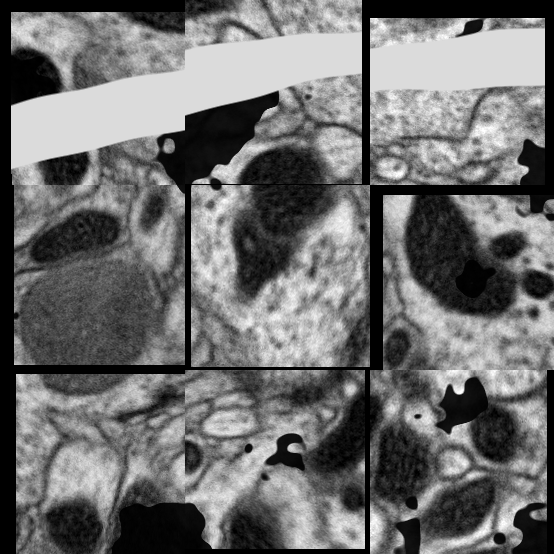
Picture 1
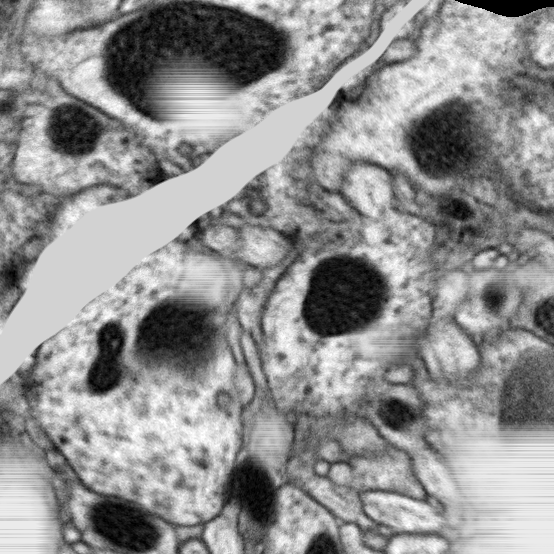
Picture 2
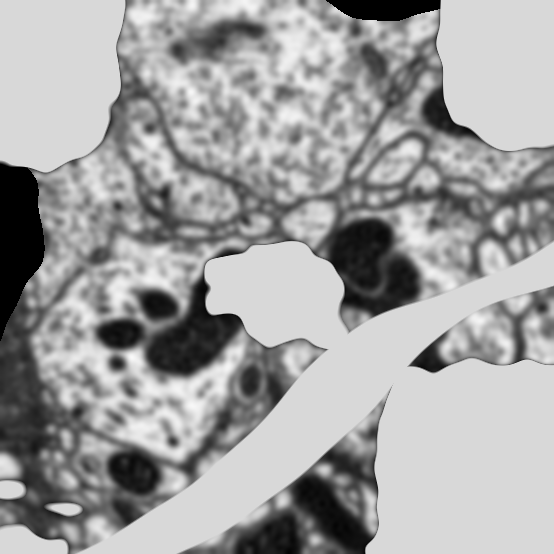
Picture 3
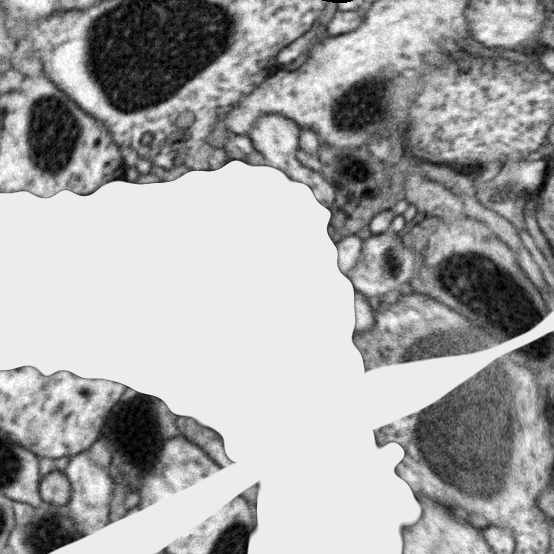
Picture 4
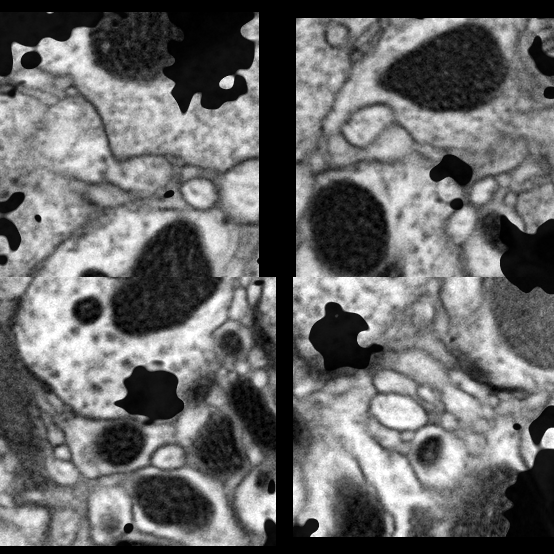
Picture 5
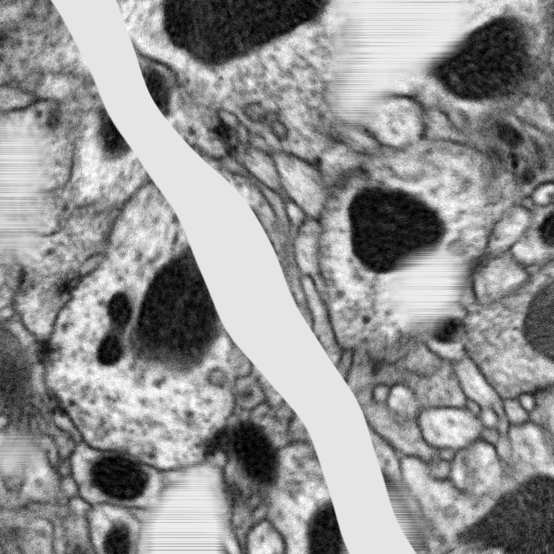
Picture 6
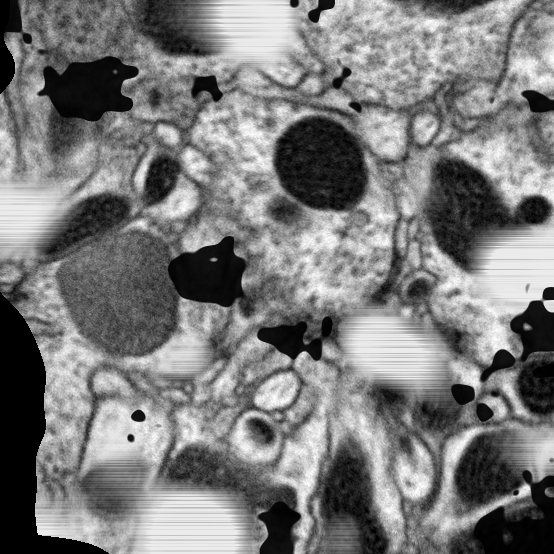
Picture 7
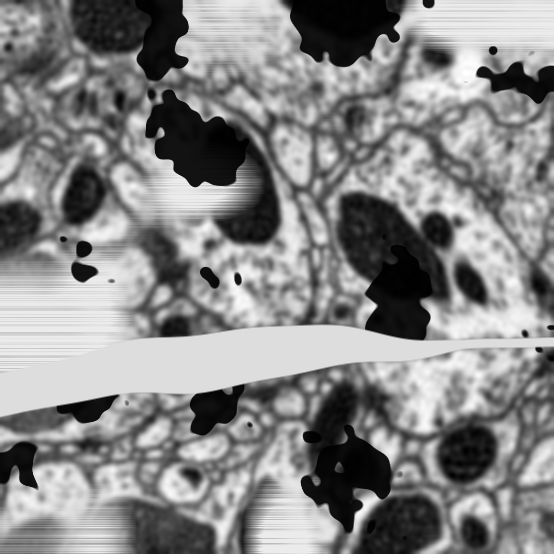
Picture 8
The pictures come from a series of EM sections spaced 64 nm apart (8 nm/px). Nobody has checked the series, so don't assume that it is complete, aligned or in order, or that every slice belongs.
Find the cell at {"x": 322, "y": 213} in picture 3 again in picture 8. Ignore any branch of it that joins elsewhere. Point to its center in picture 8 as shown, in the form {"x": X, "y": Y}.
{"x": 292, "y": 151}

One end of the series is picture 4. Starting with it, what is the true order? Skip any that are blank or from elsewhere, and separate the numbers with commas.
4, 2, 6, 8, 7, 5, 1, 3

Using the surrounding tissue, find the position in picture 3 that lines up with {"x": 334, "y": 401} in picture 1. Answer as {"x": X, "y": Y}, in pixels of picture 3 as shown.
{"x": 343, "y": 477}

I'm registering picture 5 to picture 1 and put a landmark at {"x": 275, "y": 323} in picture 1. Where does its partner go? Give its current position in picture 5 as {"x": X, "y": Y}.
{"x": 368, "y": 303}

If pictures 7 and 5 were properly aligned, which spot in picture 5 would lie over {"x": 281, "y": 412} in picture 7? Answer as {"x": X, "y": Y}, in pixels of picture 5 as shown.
{"x": 400, "y": 432}

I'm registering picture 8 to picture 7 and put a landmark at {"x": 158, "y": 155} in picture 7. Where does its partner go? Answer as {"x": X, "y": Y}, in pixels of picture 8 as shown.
{"x": 80, "y": 171}

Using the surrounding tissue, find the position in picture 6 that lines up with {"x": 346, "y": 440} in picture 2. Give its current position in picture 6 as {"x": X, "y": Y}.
{"x": 401, "y": 360}

